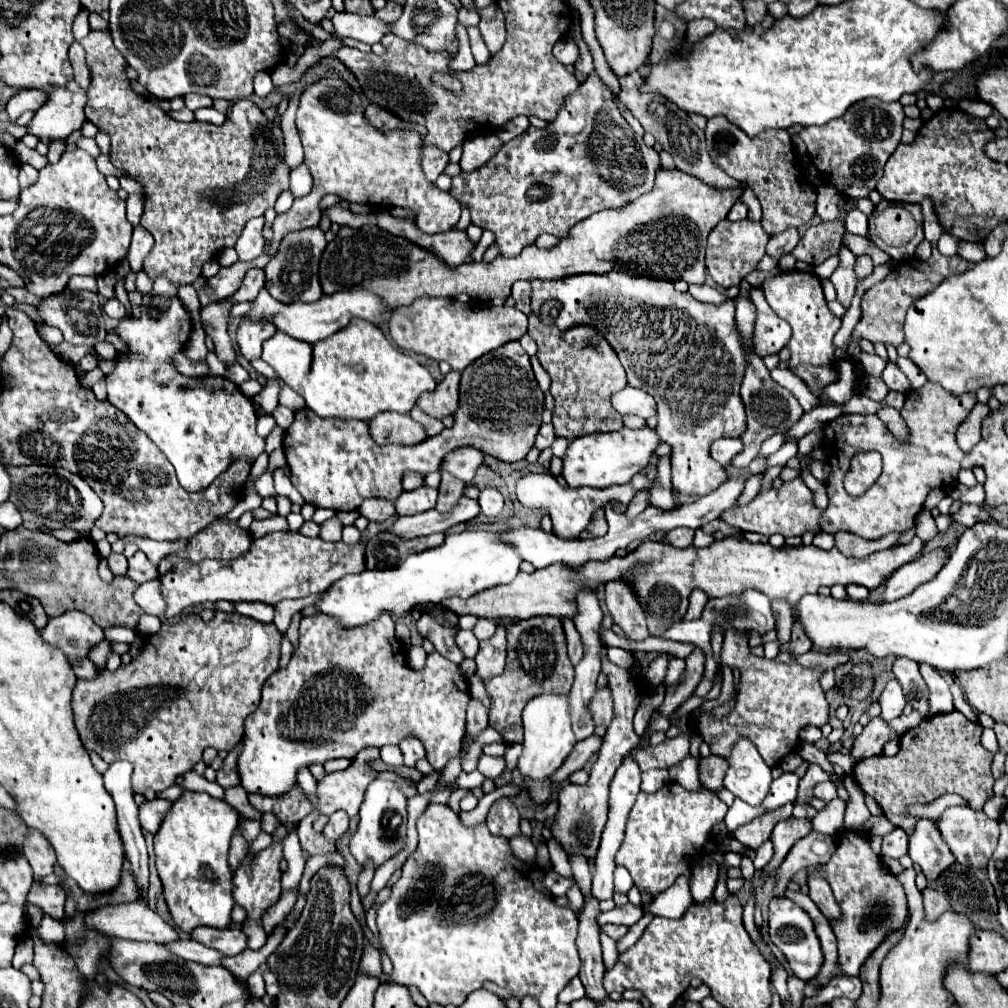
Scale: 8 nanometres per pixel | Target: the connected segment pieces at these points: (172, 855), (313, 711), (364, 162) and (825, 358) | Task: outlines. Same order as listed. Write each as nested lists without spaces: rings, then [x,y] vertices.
[[[186,791],[174,803],[174,811],[168,813],[168,817],[162,821],[162,827],[154,835],[156,869],[162,879],[164,897],[174,923],[182,931],[192,933],[192,939],[198,943],[214,947],[226,955],[238,955],[246,949],[246,935],[242,935],[240,929],[230,927],[234,907],[234,871],[228,865],[228,849],[232,833],[238,827],[238,817],[238,811],[226,801],[214,799],[208,793]]]
[[[382,613],[382,617],[378,617],[378,621],[372,621],[370,625],[360,625],[358,629],[342,629],[340,625],[334,625],[334,617],[326,617],[326,615],[312,615],[312,617],[304,617],[300,621],[300,635],[298,635],[298,647],[290,657],[290,663],[284,669],[278,669],[276,673],[272,673],[262,689],[262,703],[260,707],[246,719],[246,731],[244,731],[244,749],[238,757],[238,769],[240,769],[240,783],[248,793],[258,793],[258,795],[266,795],[266,797],[280,797],[286,791],[290,791],[298,781],[298,771],[302,767],[310,767],[314,763],[326,763],[332,759],[350,759],[354,761],[356,755],[360,753],[360,749],[364,747],[384,747],[384,745],[398,745],[404,739],[418,739],[422,741],[428,761],[430,765],[440,771],[452,757],[458,755],[458,749],[462,745],[462,735],[466,731],[466,707],[470,703],[470,691],[468,691],[468,681],[464,679],[460,665],[452,663],[450,659],[442,657],[438,651],[432,651],[426,659],[424,669],[414,671],[412,667],[408,667],[406,663],[406,647],[394,637],[394,619],[386,617],[386,613]]]
[[[326,71],[322,79],[312,83],[302,93],[300,109],[296,113],[296,127],[304,147],[304,165],[314,177],[314,187],[310,195],[296,199],[288,213],[280,213],[274,219],[272,251],[286,233],[318,227],[318,203],[328,193],[336,193],[348,203],[364,203],[378,209],[394,205],[410,209],[416,213],[416,225],[424,233],[444,233],[456,227],[460,219],[460,203],[450,197],[448,191],[438,189],[424,177],[422,135],[404,129],[394,129],[386,135],[374,129],[370,121],[366,121],[360,93],[354,91],[336,71]]]
[[[782,271],[764,281],[764,295],[768,305],[776,311],[778,317],[790,323],[792,339],[788,341],[788,369],[796,369],[802,363],[810,365],[830,365],[834,361],[834,335],[840,329],[840,319],[834,317],[826,305],[820,279],[814,273],[806,271]]]

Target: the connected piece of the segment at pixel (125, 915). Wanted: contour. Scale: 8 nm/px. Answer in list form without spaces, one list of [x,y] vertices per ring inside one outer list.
[[[134,901],[122,905],[104,905],[86,917],[92,929],[116,939],[132,941],[154,941],[154,943],[174,943],[180,939],[178,931],[170,927],[158,913],[148,905]]]

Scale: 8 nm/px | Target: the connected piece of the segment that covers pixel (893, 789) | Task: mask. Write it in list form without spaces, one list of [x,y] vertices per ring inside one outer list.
[[[958,711],[934,715],[902,735],[900,751],[894,757],[876,755],[866,761],[858,761],[854,767],[854,779],[862,791],[876,799],[876,803],[884,809],[886,819],[910,835],[914,821],[904,813],[904,809],[912,803],[932,803],[944,793],[958,793],[970,801],[972,809],[980,811],[982,805],[994,795],[994,777],[990,771],[994,753],[982,747],[980,737],[982,727],[970,723]]]

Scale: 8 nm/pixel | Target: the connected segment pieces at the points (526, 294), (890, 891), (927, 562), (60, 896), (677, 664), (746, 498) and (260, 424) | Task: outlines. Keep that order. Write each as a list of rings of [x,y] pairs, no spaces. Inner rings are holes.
[[[516,281],[512,285],[512,297],[516,299],[516,307],[528,315],[530,313],[530,281]]]
[[[846,829],[838,837],[838,847],[832,859],[824,867],[826,881],[834,891],[834,899],[840,905],[838,921],[830,921],[830,927],[838,939],[838,957],[846,975],[858,975],[862,963],[872,951],[894,931],[906,927],[908,907],[902,883],[892,875],[880,855],[870,847],[870,837],[862,831]]]
[[[940,547],[930,553],[924,553],[918,561],[912,561],[910,565],[902,565],[902,569],[894,571],[892,577],[886,581],[880,601],[890,603],[890,601],[910,595],[918,585],[934,579],[936,573],[944,565],[944,559],[948,559],[948,557],[950,557],[950,551]]]
[[[34,883],[28,895],[30,903],[36,903],[44,913],[52,915],[54,919],[64,917],[64,903],[66,895],[56,883]]]
[[[670,657],[670,665],[668,665],[668,673],[666,673],[666,679],[664,679],[664,683],[666,683],[666,687],[670,687],[670,685],[676,685],[678,681],[680,681],[680,677],[682,677],[682,673],[684,673],[684,661],[682,659],[676,659],[676,657]]]
[[[764,474],[756,475],[747,480],[742,495],[740,495],[736,505],[744,506],[748,504],[759,492]]]
[[[272,415],[258,417],[256,431],[258,431],[260,437],[268,437],[268,435],[272,433],[274,427],[276,427],[276,421],[274,421]]]

